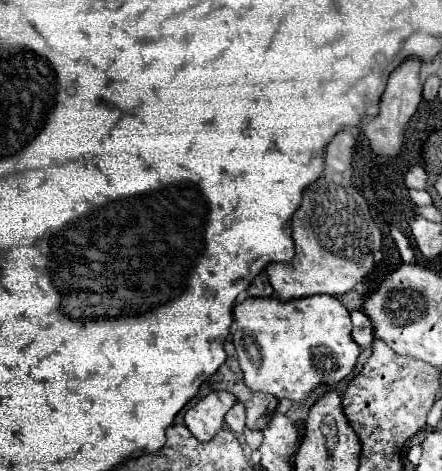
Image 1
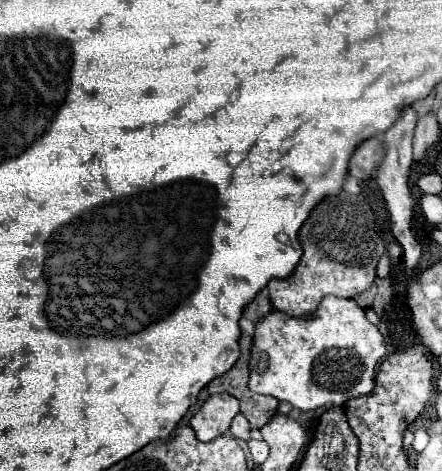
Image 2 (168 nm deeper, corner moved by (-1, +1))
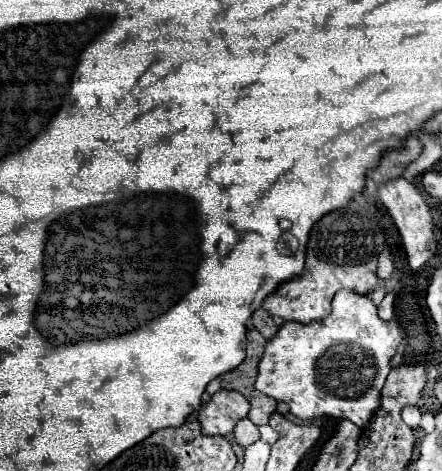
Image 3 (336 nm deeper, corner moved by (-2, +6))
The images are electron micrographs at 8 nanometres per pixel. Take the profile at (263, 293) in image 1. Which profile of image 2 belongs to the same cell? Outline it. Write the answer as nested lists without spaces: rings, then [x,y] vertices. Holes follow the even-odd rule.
[[[263,289],[263,291],[259,291],[257,297],[245,307],[245,317],[255,323],[255,321],[259,321],[259,319],[261,319],[265,313],[269,313],[269,311],[271,311],[269,293],[267,293],[267,289]]]

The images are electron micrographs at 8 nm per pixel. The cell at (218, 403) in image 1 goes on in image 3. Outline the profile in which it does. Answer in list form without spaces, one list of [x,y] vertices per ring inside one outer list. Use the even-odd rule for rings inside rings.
[[[220,390],[200,412],[198,422],[206,436],[226,436],[234,430],[238,420],[248,416],[248,410],[250,402],[248,398],[244,398],[244,394]]]

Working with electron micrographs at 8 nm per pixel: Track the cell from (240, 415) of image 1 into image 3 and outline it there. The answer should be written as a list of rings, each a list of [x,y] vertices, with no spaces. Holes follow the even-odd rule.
[[[242,418],[242,420],[234,426],[234,440],[236,440],[242,448],[254,444],[258,438],[260,438],[258,428],[256,428],[248,418]]]

